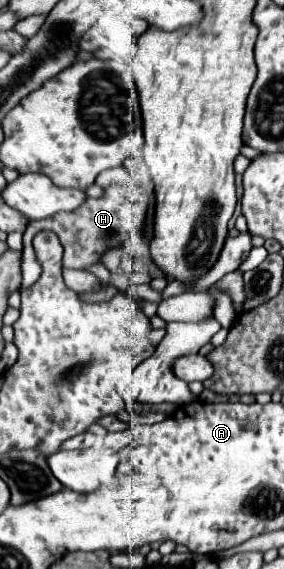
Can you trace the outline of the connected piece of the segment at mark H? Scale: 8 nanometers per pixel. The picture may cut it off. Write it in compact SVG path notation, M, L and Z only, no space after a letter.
M111 185L105 189L103 197L99 199L91 199L87 197L87 201L71 213L61 213L55 215L53 219L43 219L43 221L33 221L27 225L25 233L23 233L23 289L29 289L41 275L41 265L35 259L35 251L33 251L33 237L39 231L53 231L57 233L61 245L65 247L65 255L63 255L63 263L67 269L89 269L95 263L101 263L101 257L113 249L113 247L123 247L123 239L129 231L145 231L145 217L147 217L147 209L149 209L149 197L147 193L137 187L133 191L129 191L129 187L125 185Z

